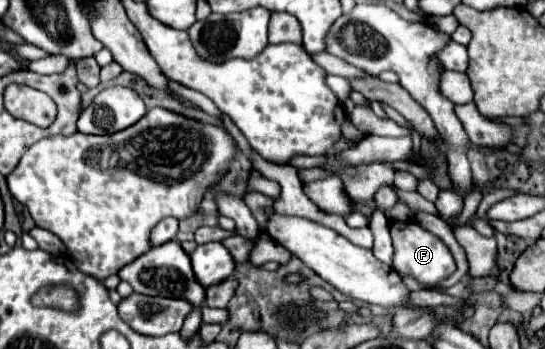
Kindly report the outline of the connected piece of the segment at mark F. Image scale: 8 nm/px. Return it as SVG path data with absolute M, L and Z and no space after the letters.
M413 220L405 222L405 224L393 222L391 224L391 238L393 238L393 248L395 248L393 264L391 264L393 270L419 280L425 288L437 288L443 280L447 280L457 270L449 248L435 234L423 230Z

